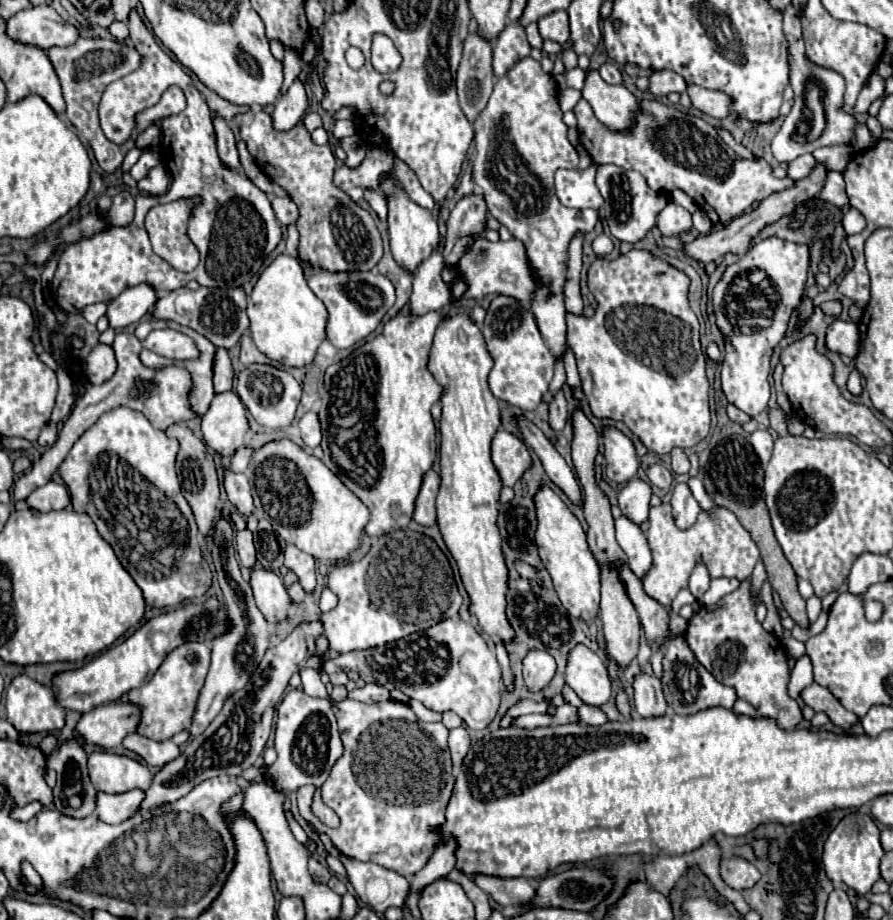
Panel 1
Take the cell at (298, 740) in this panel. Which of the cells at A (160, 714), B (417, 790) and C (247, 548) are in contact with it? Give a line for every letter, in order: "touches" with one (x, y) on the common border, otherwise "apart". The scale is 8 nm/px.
A: apart
B: touches (341, 742)
C: apart

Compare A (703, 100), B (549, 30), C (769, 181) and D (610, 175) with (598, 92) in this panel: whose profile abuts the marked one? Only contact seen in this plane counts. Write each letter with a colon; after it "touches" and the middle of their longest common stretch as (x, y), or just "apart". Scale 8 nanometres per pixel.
A: apart
B: apart
C: touches (606, 126)
D: apart

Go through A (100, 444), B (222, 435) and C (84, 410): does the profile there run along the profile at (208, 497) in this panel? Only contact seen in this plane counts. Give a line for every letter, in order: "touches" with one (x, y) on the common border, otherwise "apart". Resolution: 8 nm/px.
A: touches (180, 484)
B: touches (206, 445)
C: touches (175, 423)

